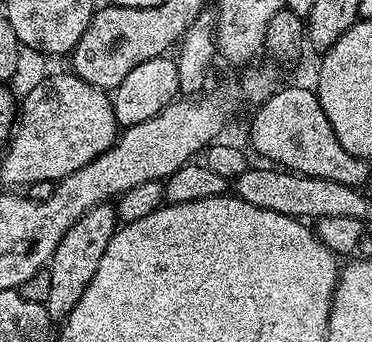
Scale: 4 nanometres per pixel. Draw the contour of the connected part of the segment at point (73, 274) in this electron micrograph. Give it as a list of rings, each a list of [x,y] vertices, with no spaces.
[[[106,203],[86,210],[86,214],[82,214],[82,218],[78,218],[78,222],[74,222],[66,234],[62,234],[62,242],[58,242],[47,265],[50,273],[50,298],[43,306],[53,322],[63,322],[70,310],[78,306],[78,298],[86,294],[86,286],[90,286],[90,278],[94,278],[94,273],[98,271],[98,262],[102,262],[102,254],[106,254],[106,246],[110,246],[110,238],[117,227],[115,207]]]

